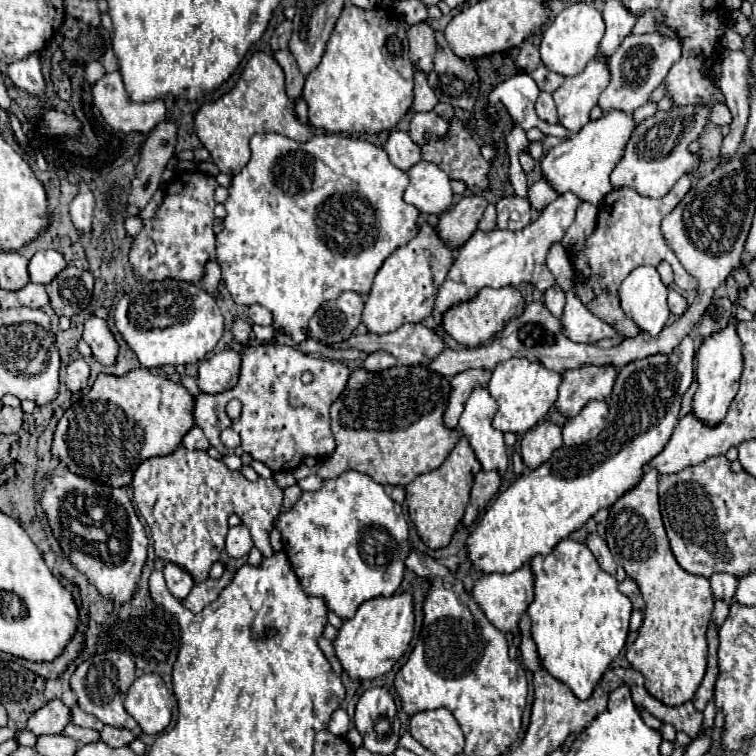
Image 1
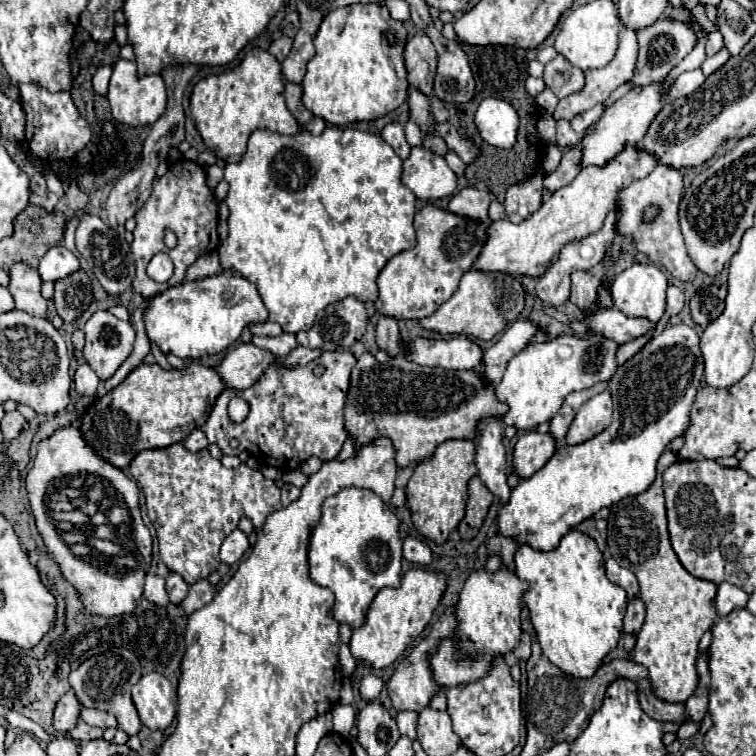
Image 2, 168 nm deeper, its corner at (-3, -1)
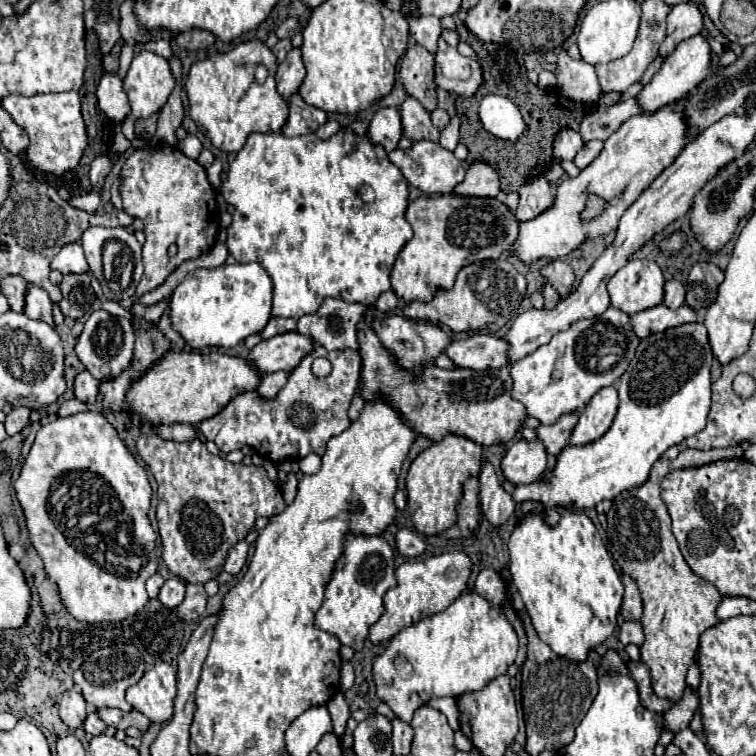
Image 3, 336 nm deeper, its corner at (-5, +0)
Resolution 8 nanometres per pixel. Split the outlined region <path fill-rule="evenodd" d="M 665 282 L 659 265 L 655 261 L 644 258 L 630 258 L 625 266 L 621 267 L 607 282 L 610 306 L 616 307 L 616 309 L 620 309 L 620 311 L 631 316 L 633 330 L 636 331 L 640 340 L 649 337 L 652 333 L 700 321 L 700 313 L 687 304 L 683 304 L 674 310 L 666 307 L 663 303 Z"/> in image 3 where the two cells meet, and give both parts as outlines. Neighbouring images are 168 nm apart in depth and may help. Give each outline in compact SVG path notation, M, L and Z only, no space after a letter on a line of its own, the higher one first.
M630 258L609 282L610 306L630 316L663 303L666 280L655 261Z
M661 303L631 315L631 319L633 330L642 340L652 333L666 331L686 323L698 322L700 321L700 313L687 304L673 310L673 308L666 307L664 303Z

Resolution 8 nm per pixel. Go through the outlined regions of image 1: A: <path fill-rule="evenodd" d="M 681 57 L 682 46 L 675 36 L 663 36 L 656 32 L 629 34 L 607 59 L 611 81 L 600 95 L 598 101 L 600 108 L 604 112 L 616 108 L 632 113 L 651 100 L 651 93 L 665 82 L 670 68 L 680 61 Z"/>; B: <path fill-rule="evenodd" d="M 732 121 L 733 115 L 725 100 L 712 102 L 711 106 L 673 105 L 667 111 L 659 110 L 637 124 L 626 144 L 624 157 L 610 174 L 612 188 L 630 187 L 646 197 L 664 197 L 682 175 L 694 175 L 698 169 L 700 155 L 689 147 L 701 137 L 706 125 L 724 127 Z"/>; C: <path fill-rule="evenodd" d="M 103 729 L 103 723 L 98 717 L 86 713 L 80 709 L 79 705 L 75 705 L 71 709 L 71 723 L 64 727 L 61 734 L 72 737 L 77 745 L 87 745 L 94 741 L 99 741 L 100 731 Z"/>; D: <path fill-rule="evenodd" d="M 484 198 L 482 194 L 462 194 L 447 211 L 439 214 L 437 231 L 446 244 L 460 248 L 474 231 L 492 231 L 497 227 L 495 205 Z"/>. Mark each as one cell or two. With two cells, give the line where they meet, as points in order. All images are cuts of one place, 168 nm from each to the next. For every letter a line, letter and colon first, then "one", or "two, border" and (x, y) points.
A: one
B: one
C: two, border (71, 723), (73, 722), (76, 725), (94, 728), (99, 731)
D: two, border (488, 204), (482, 211), (477, 225), (478, 229)

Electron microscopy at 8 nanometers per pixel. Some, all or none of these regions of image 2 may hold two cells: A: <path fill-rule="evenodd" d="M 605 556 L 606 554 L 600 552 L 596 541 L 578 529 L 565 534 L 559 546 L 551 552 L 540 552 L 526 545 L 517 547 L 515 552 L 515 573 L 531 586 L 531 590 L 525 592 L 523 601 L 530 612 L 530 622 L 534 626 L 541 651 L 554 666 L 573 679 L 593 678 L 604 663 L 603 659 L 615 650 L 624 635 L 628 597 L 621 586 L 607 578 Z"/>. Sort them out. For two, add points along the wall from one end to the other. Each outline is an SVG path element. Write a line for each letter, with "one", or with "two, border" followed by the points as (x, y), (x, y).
A: one

